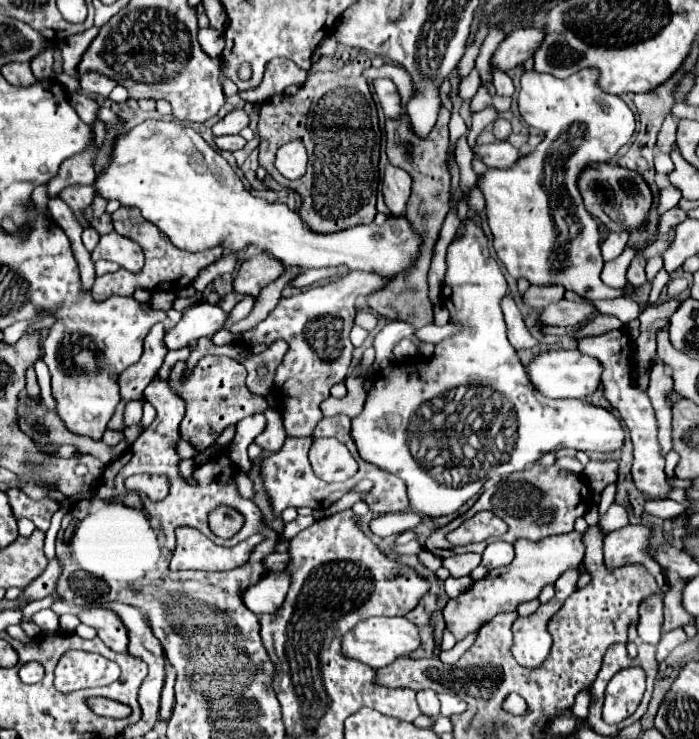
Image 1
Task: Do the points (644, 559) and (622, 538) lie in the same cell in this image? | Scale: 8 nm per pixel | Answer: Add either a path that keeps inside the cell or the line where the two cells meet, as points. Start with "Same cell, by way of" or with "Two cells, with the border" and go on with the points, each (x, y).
Same cell, by way of (632, 549)

